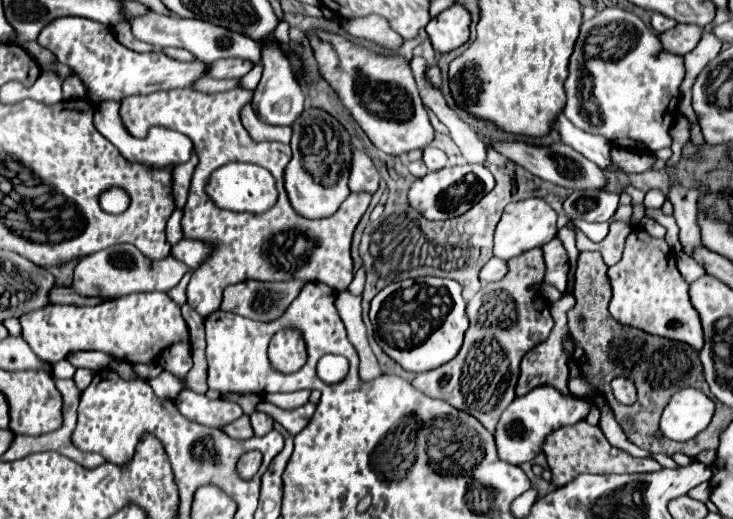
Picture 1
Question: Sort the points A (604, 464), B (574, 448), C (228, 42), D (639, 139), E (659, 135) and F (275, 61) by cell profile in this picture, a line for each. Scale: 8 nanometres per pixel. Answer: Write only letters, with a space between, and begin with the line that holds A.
A B
C
D E
F

